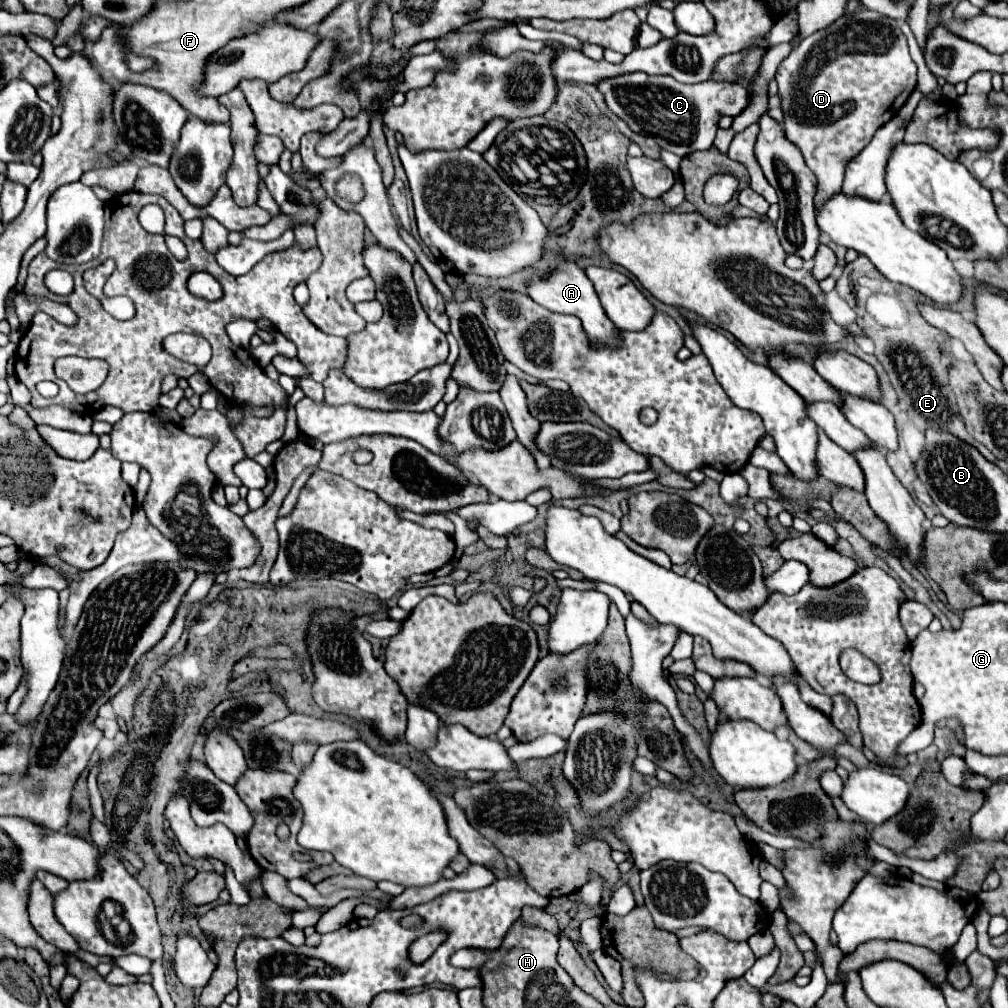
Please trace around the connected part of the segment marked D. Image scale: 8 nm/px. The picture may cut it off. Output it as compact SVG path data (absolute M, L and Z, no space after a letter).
M864 10L842 16L828 28L804 38L780 64L774 80L778 82L784 110L786 138L800 148L808 168L816 174L818 186L814 204L822 204L828 196L836 196L836 192L840 192L846 162L868 146L876 130L884 122L892 120L906 104L908 94L916 86L916 64L908 54L908 44L898 28L898 22L872 10Z

